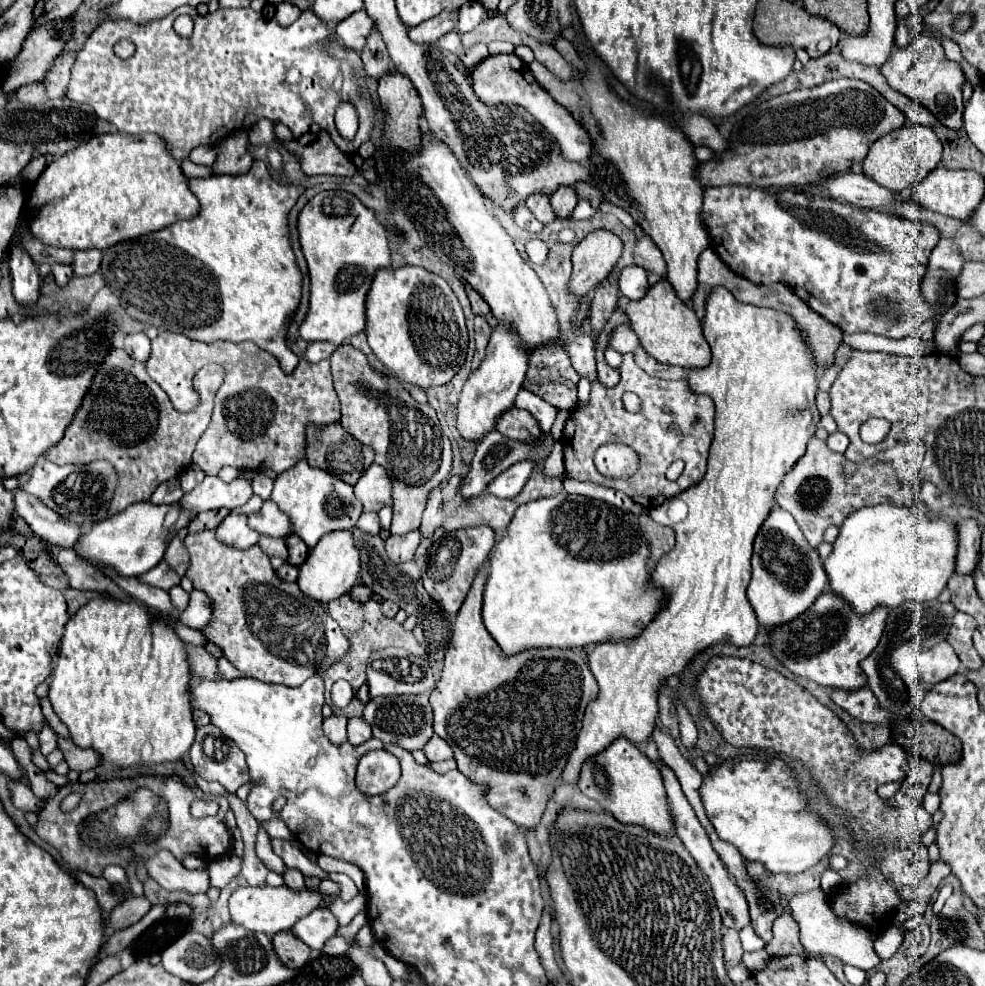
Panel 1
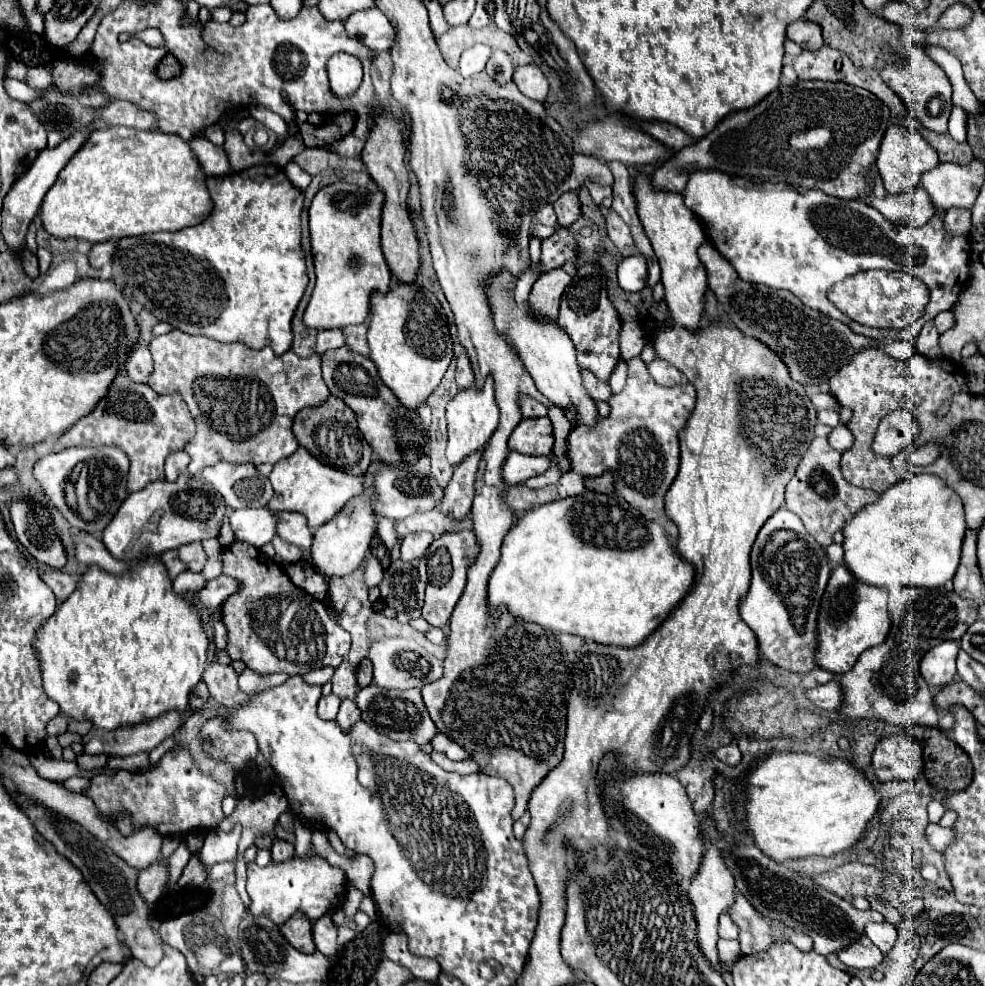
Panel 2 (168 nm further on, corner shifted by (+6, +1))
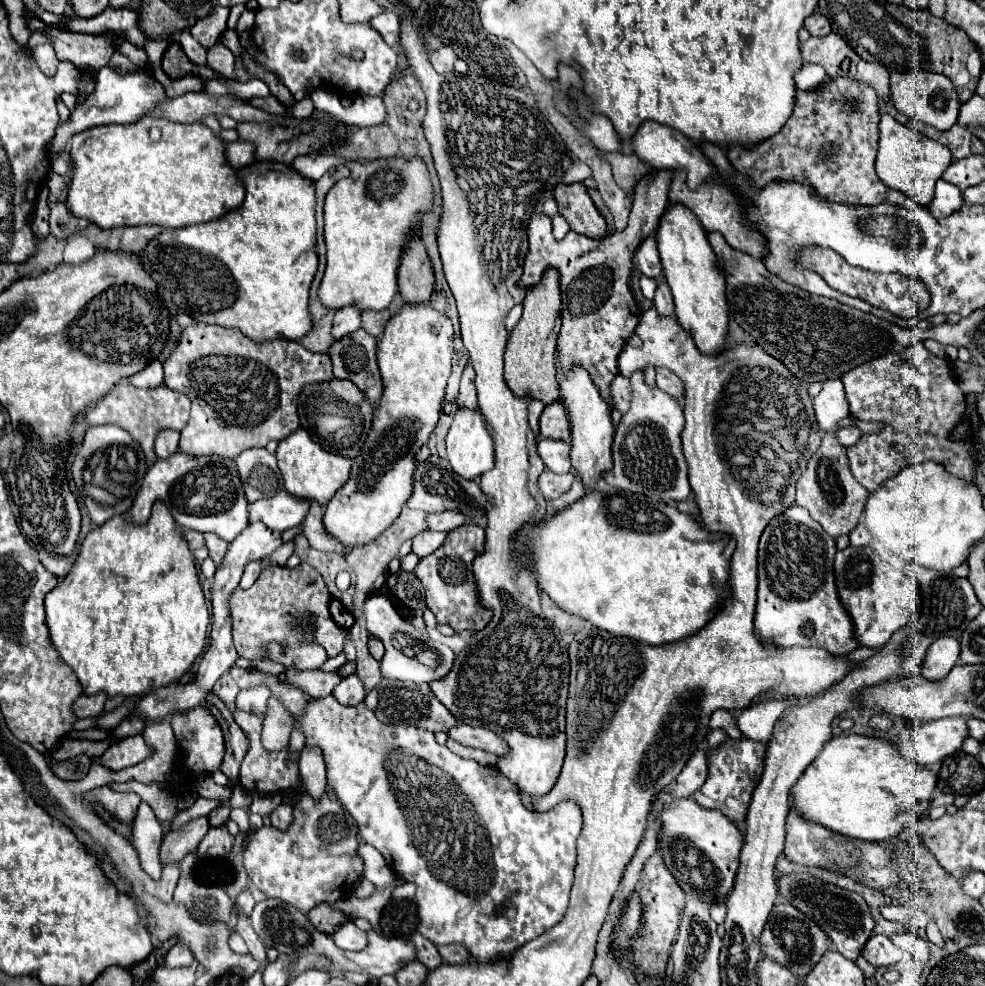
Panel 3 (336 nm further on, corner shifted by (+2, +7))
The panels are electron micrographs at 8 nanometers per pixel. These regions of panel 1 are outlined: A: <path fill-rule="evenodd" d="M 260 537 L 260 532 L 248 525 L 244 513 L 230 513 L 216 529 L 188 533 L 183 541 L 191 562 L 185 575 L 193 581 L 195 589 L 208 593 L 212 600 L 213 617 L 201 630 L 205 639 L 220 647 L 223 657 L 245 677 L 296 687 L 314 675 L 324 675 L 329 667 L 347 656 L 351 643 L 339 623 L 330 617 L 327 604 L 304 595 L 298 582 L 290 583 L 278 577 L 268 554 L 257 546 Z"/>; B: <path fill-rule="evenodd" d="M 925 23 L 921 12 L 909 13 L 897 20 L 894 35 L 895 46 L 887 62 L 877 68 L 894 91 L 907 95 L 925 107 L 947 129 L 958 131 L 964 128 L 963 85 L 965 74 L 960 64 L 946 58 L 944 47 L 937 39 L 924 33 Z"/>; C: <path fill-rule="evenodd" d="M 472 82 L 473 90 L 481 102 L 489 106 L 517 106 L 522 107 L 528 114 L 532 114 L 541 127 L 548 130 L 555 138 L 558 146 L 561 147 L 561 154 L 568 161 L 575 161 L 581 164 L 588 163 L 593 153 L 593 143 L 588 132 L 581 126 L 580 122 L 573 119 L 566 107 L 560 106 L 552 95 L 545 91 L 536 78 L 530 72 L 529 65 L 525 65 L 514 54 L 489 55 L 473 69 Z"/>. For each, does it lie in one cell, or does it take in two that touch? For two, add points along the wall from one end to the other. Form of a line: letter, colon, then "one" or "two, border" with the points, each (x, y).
A: two, border (215, 529), (214, 536), (226, 544), (244, 549), (252, 545), (256, 546)
B: two, border (922, 32), (906, 45), (895, 46)
C: one

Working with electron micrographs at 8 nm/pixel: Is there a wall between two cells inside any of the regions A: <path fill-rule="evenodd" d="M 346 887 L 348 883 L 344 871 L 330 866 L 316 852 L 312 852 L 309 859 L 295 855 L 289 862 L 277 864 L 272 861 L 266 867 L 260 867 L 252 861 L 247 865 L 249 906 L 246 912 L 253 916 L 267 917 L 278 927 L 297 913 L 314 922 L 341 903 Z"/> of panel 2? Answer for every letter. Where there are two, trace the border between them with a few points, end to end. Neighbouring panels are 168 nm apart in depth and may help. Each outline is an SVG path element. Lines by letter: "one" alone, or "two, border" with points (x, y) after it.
A: one

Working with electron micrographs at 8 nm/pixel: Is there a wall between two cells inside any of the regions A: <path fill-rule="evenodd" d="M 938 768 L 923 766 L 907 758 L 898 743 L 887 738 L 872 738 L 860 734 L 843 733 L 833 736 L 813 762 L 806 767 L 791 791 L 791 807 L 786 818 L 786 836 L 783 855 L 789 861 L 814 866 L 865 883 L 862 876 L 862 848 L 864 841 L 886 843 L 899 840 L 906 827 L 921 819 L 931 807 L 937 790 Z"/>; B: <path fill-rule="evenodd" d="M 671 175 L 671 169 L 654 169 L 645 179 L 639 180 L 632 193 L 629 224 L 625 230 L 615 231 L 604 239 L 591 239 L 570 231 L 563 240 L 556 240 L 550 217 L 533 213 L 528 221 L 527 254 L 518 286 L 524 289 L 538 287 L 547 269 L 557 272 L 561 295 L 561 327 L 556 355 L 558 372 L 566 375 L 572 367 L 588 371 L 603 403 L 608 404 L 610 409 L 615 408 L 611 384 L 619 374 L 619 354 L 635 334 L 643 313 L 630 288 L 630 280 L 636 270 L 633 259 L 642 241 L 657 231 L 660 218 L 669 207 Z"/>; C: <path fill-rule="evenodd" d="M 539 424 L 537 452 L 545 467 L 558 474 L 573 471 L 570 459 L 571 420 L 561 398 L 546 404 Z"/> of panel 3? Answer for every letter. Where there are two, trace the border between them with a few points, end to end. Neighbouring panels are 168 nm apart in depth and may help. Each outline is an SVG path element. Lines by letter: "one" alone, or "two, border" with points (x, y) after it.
A: two, border (791, 807), (809, 821), (819, 823), (829, 829), (863, 841)
B: one
C: two, border (540, 437), (555, 439), (570, 441)

